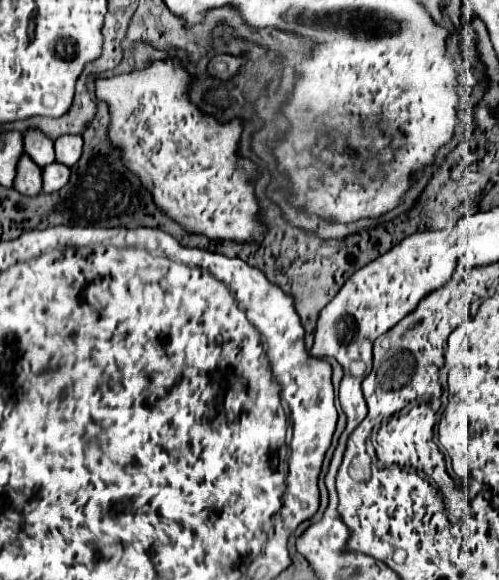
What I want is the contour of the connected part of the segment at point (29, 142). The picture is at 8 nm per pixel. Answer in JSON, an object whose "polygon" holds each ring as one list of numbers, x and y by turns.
{"polygon":[[37,128,23,132,23,150,25,150,25,154,31,156,31,160,37,166,47,166,49,162,55,162,53,140]]}

